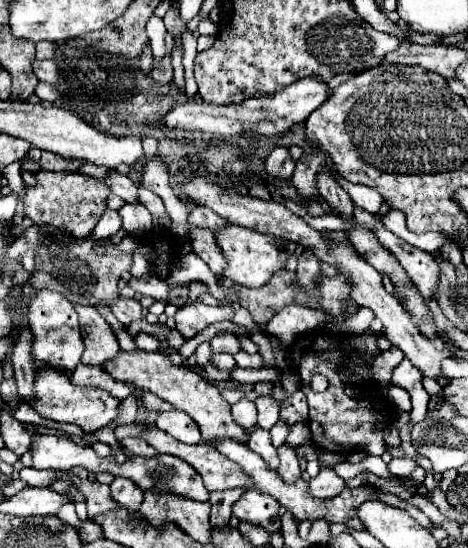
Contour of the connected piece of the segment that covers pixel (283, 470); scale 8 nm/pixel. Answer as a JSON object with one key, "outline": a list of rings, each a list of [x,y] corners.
{"outline":[[[284,444],[278,448],[278,456],[280,456],[280,468],[278,468],[280,478],[288,484],[296,482],[300,478],[300,466],[298,466],[298,458],[294,454],[294,448]]]}

